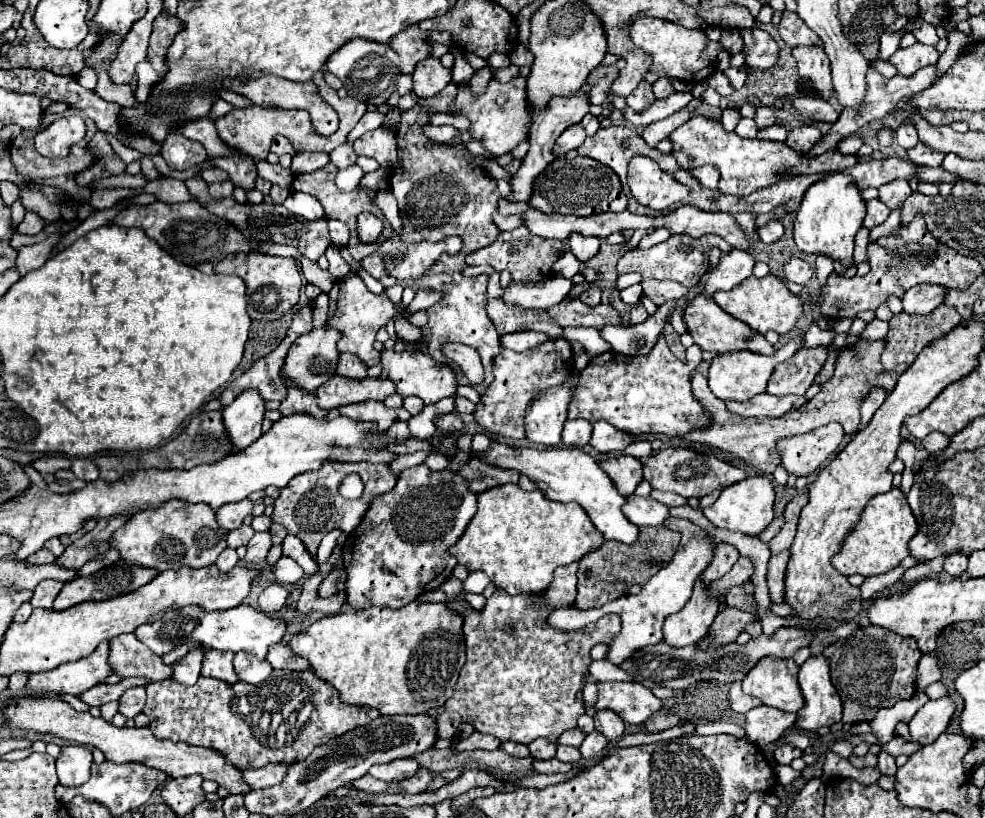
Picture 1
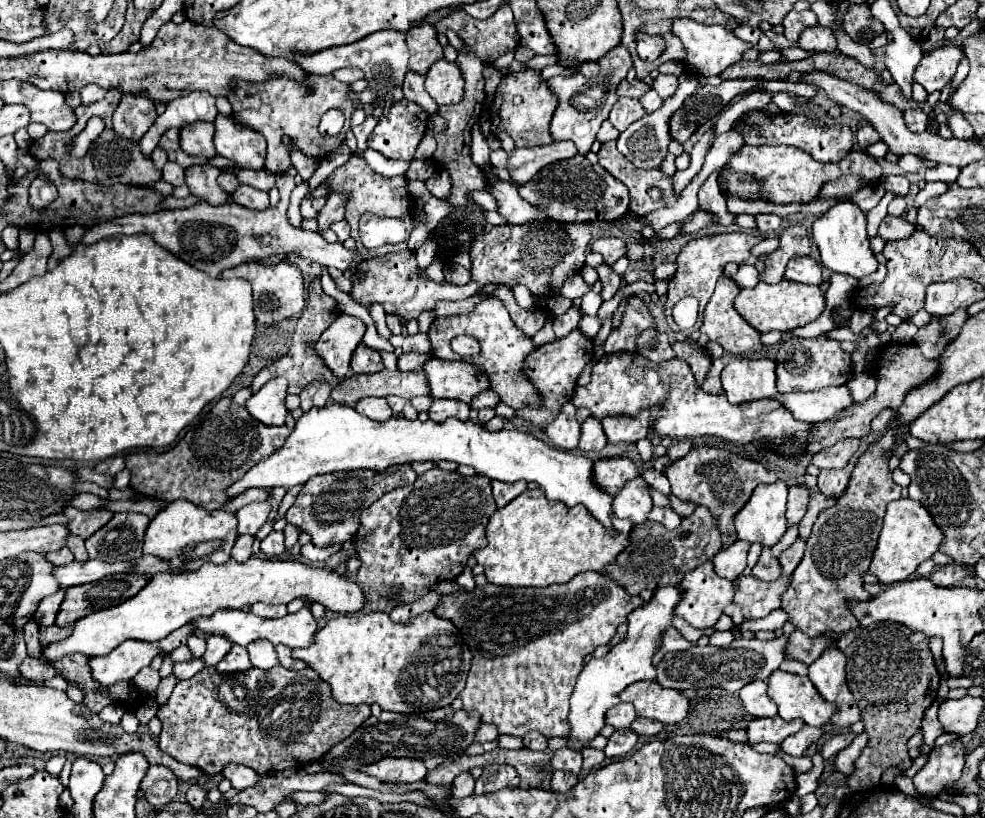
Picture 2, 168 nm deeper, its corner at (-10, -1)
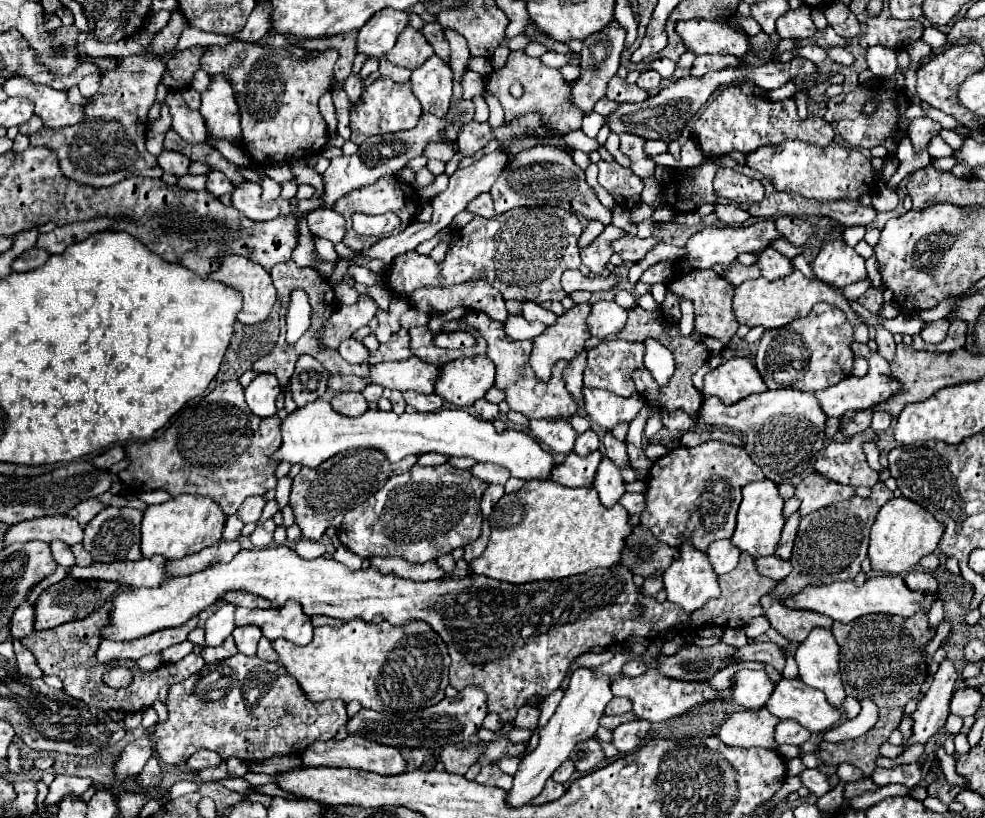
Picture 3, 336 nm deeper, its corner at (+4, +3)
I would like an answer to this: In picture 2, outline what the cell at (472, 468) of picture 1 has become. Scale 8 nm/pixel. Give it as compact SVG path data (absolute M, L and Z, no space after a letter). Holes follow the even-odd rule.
M491 483L493 485L493 497L497 501L497 507L505 507L509 501L513 501L519 493L527 489L527 483Z

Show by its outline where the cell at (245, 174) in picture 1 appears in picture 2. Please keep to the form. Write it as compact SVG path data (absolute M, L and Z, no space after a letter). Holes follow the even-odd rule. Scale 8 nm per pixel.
M217 115L215 119L215 149L243 169L263 169L265 139L251 127L235 123L233 115Z

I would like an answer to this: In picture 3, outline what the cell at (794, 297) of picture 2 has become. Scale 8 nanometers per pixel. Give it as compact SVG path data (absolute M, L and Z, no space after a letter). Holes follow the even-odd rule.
M793 271L789 277L783 277L783 279L777 279L777 281L767 281L767 279L761 277L761 279L745 281L741 285L737 285L735 287L735 297L733 297L733 313L735 313L735 317L741 325L747 325L747 327L763 325L765 329L777 329L777 327L783 327L783 325L791 323L793 319L809 315L811 307L819 301L837 305L855 327L855 337L853 339L859 341L859 343L867 343L867 339L869 339L867 325L849 307L845 297L835 293L831 287L825 287L825 283L821 283L817 279L807 279L801 271Z

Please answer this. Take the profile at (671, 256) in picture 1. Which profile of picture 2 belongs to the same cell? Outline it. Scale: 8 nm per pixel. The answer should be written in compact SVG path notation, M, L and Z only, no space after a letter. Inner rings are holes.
M723 233L723 235L707 235L701 239L693 239L689 241L683 251L677 257L677 271L668 281L668 295L664 306L664 315L670 328L674 332L679 332L679 328L672 316L672 308L677 301L681 301L687 295L693 295L695 299L699 299L699 320L695 323L692 331L699 330L703 323L704 308L715 289L717 279L723 275L723 267L733 261L733 263L747 263L747 259L751 257L751 247L755 243L759 243L761 237L759 235L747 235L747 233Z

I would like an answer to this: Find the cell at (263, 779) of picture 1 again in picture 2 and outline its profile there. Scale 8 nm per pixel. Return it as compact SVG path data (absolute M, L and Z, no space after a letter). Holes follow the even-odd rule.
M235 763L223 767L221 775L223 775L225 779L229 779L229 781L233 783L233 787L239 789L239 791L241 791L241 789L247 789L247 787L251 787L251 785L255 785L255 783L261 779L259 773L251 771L251 767L235 765Z

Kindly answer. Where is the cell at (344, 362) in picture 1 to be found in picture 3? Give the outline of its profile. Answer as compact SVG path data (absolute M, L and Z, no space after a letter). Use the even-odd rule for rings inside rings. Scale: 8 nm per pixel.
M345 339L345 341L341 341L339 353L341 353L341 357L343 357L347 363L351 363L351 365L355 365L355 363L365 363L365 361L369 359L369 351L365 349L365 345L359 343L359 341L355 341L355 339Z

